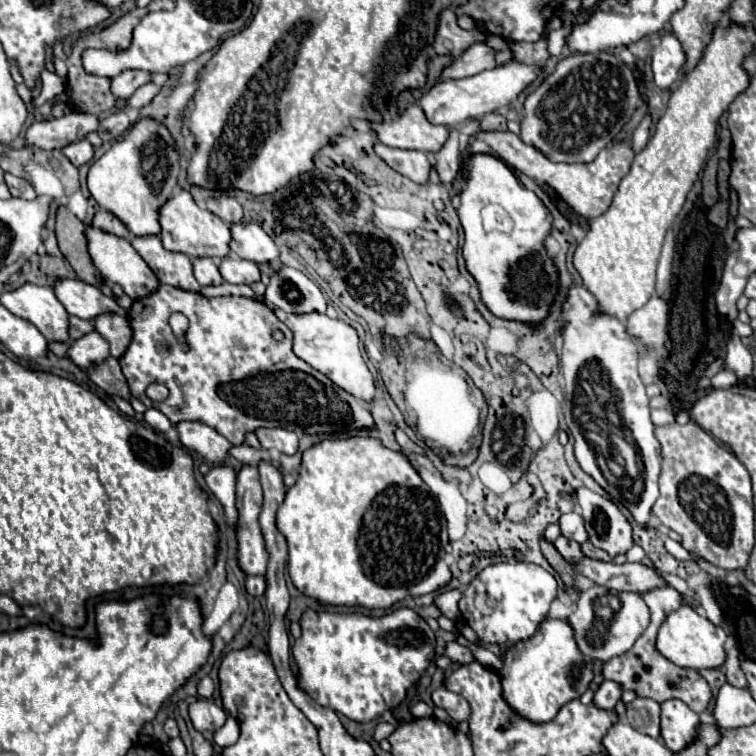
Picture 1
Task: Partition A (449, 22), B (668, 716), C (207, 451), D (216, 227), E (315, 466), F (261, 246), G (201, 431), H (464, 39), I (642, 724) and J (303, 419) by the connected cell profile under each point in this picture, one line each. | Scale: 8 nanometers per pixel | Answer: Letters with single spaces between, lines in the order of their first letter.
A H
B
C G
D
E
F
I
J

